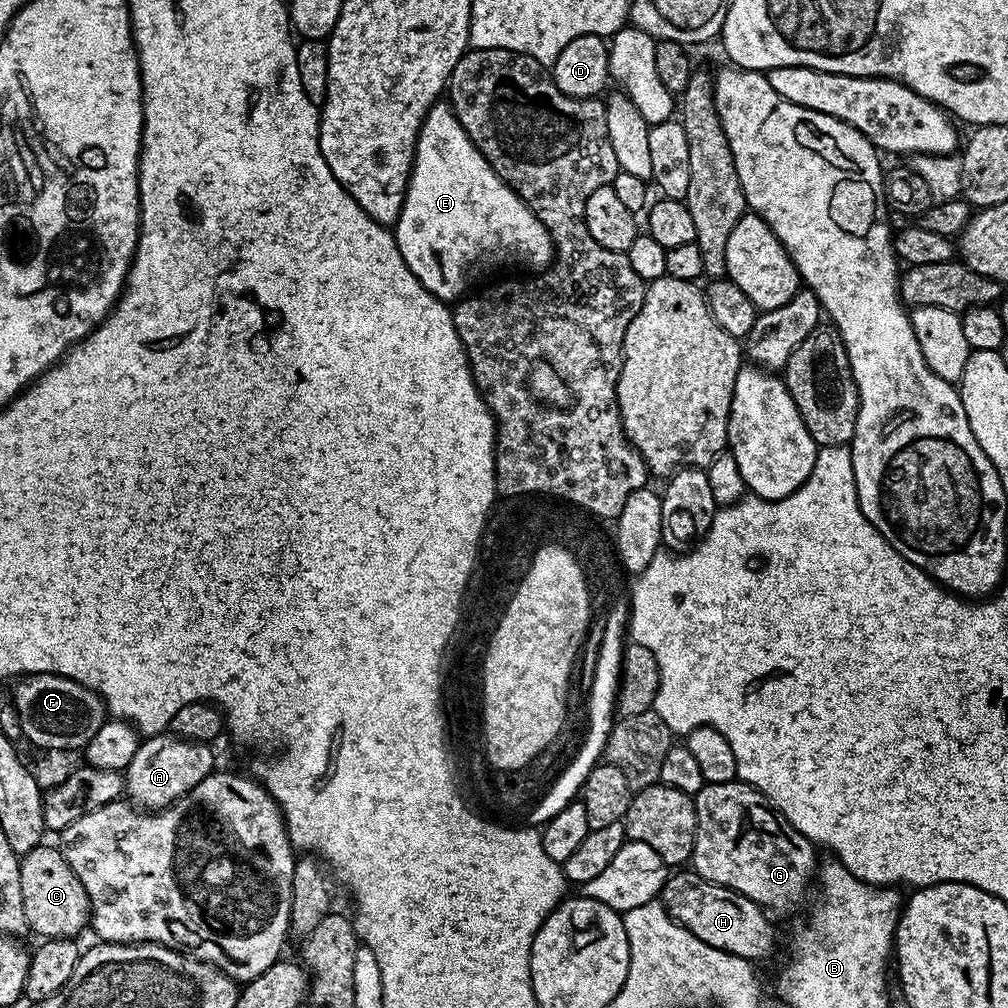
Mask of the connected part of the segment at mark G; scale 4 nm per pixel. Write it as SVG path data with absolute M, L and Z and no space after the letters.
M739 779L721 784L705 784L694 799L696 833L690 864L699 876L718 886L726 886L773 913L788 912L803 902L804 895L808 892L808 883L811 880L813 883L818 868L817 849L811 840L794 830L794 826L790 826L788 819L757 788L752 788Z

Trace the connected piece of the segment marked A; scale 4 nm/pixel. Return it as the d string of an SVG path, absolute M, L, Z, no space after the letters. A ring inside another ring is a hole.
M161 734L141 739L134 758L124 772L126 796L133 805L144 810L163 810L181 800L191 788L198 786L217 767L213 749L175 734Z

